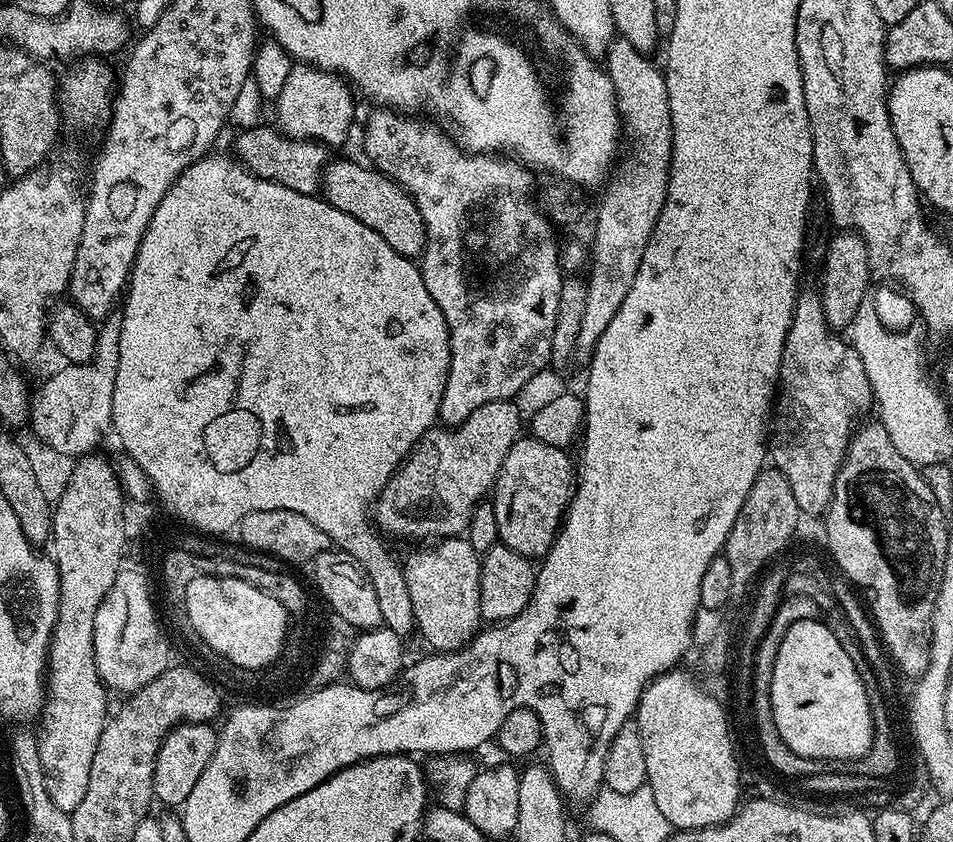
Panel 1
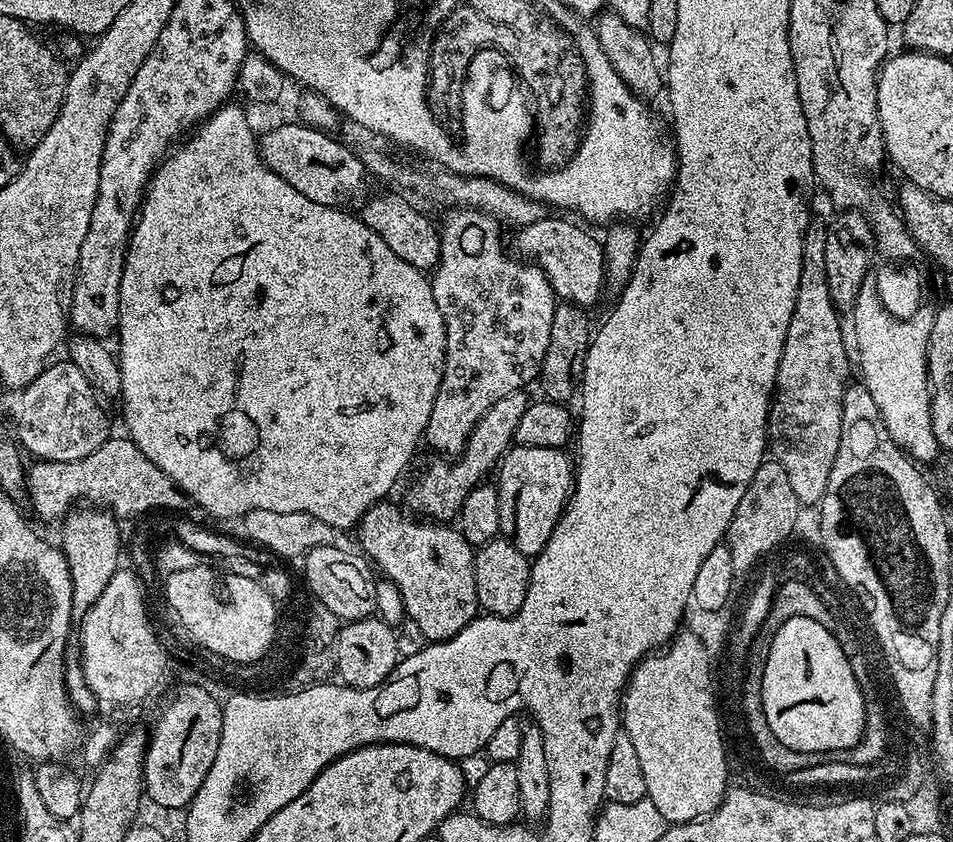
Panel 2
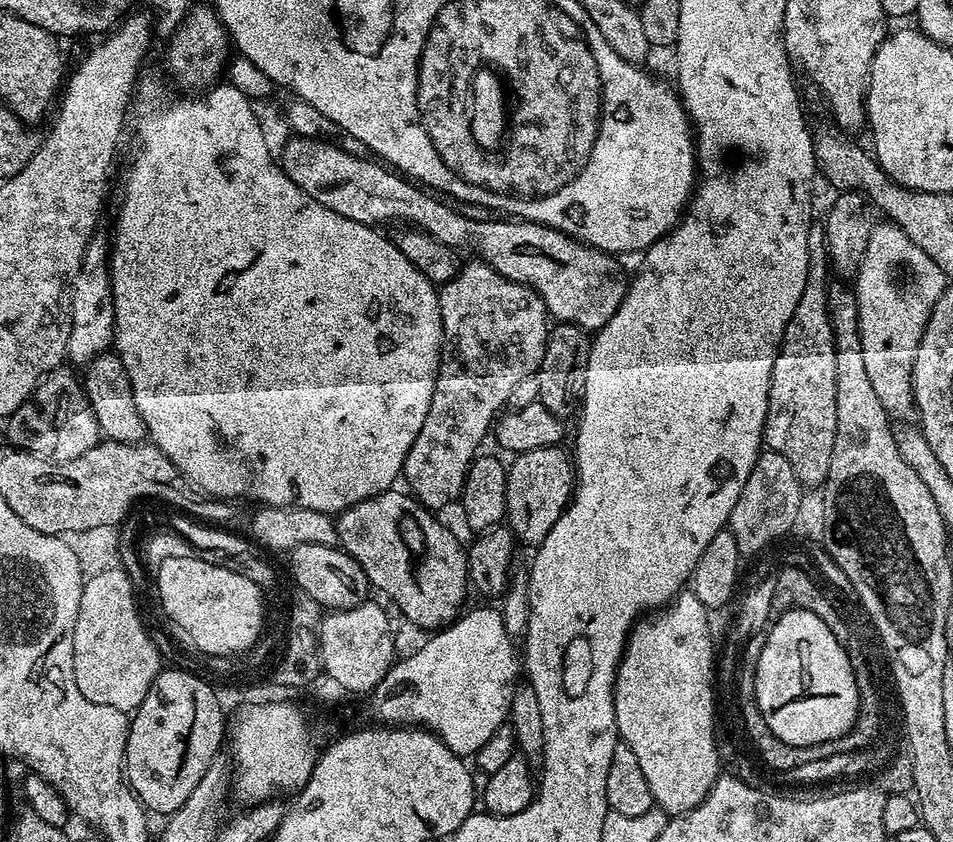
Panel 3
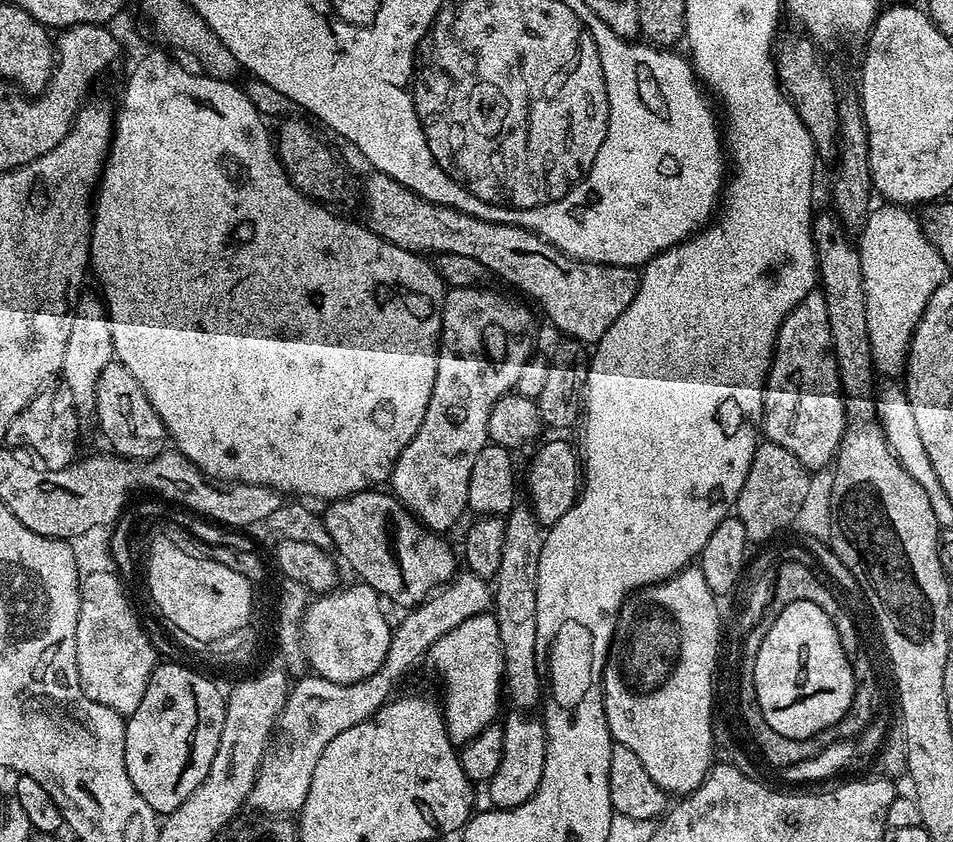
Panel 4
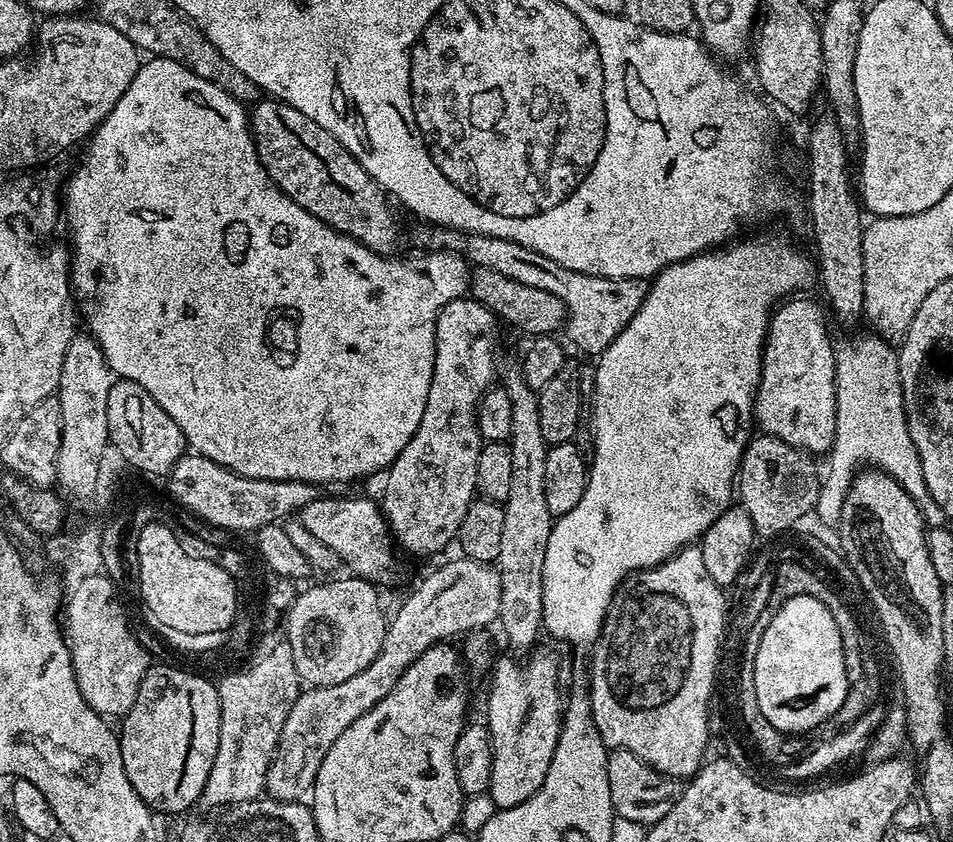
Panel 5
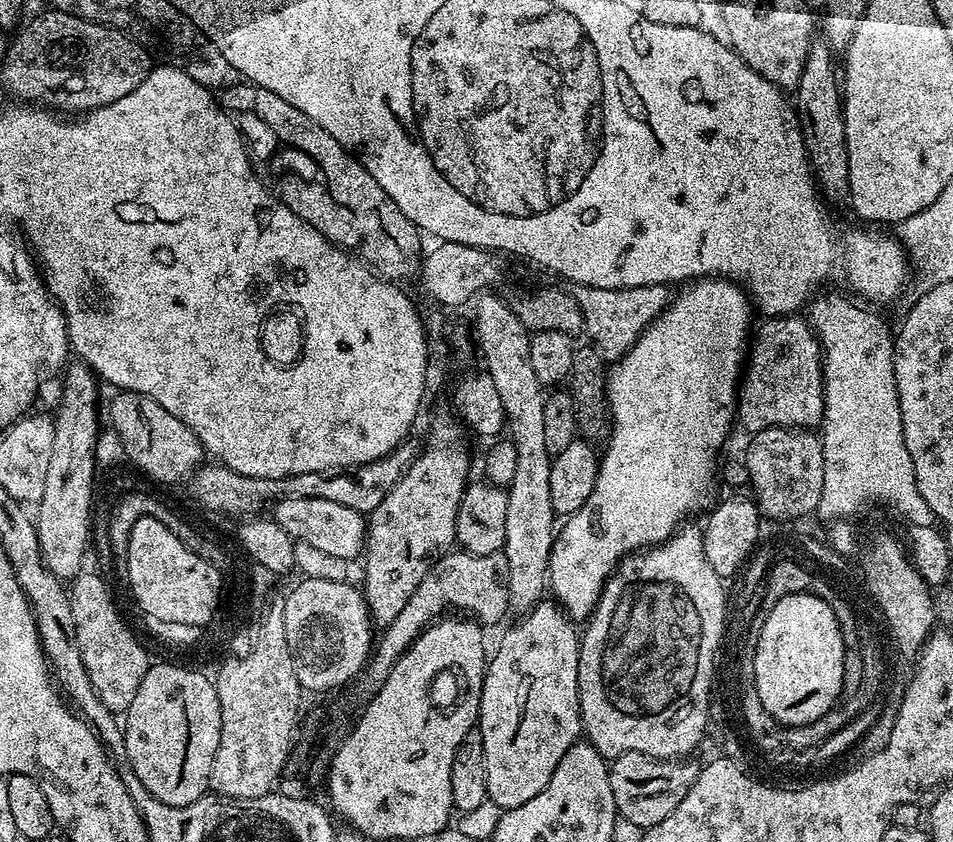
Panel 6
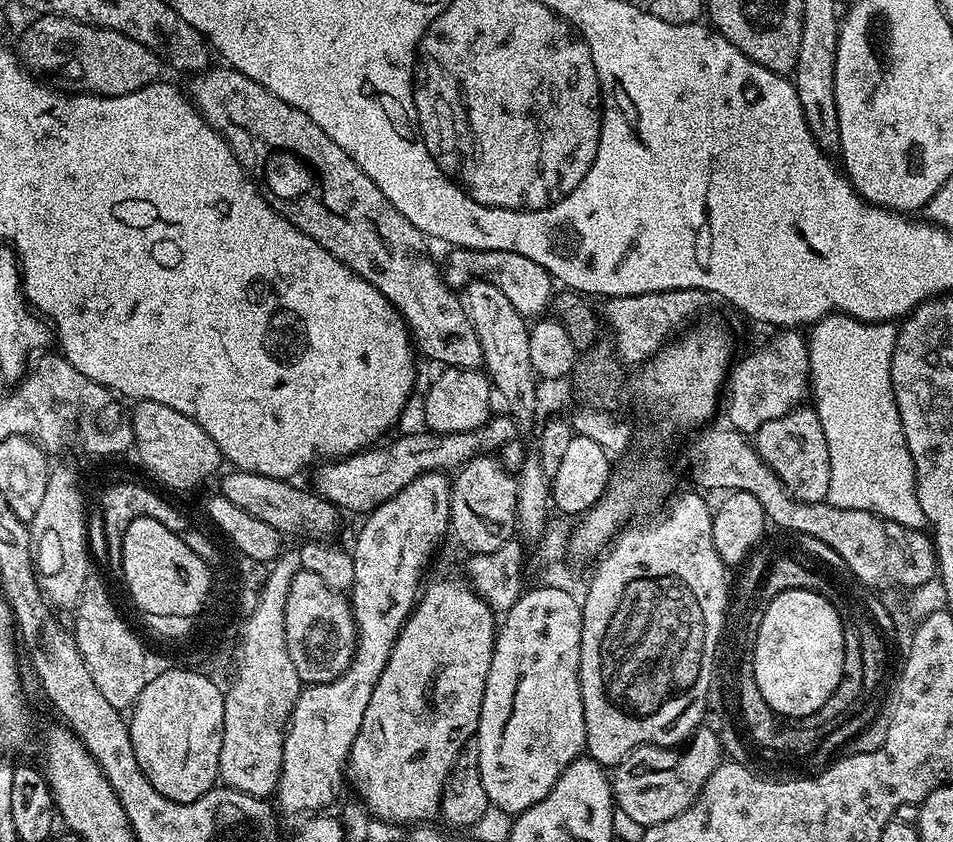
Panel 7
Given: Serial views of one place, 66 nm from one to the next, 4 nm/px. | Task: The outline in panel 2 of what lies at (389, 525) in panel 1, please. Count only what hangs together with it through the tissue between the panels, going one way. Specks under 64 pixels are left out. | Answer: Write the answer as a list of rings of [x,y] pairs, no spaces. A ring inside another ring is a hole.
[[[521,390],[506,394],[506,398],[498,398],[486,414],[482,414],[480,421],[474,426],[466,446],[460,455],[451,460],[448,458],[436,458],[436,461],[425,470],[412,492],[412,504],[417,508],[421,517],[432,522],[448,522],[459,517],[462,502],[466,502],[466,496],[474,486],[485,483],[489,479],[488,471],[495,469],[504,459],[504,453],[513,447],[514,437],[518,421],[522,414],[526,414],[530,403],[527,391]]]

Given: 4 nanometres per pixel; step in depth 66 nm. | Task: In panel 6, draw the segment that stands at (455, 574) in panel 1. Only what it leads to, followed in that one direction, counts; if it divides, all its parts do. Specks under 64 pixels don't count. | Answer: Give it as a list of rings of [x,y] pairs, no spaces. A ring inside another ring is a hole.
[[[286,497],[274,504],[274,519],[293,541],[310,542],[317,550],[326,554],[334,554],[349,562],[355,561],[366,547],[365,513],[342,506],[341,503],[330,502],[327,498]]]

